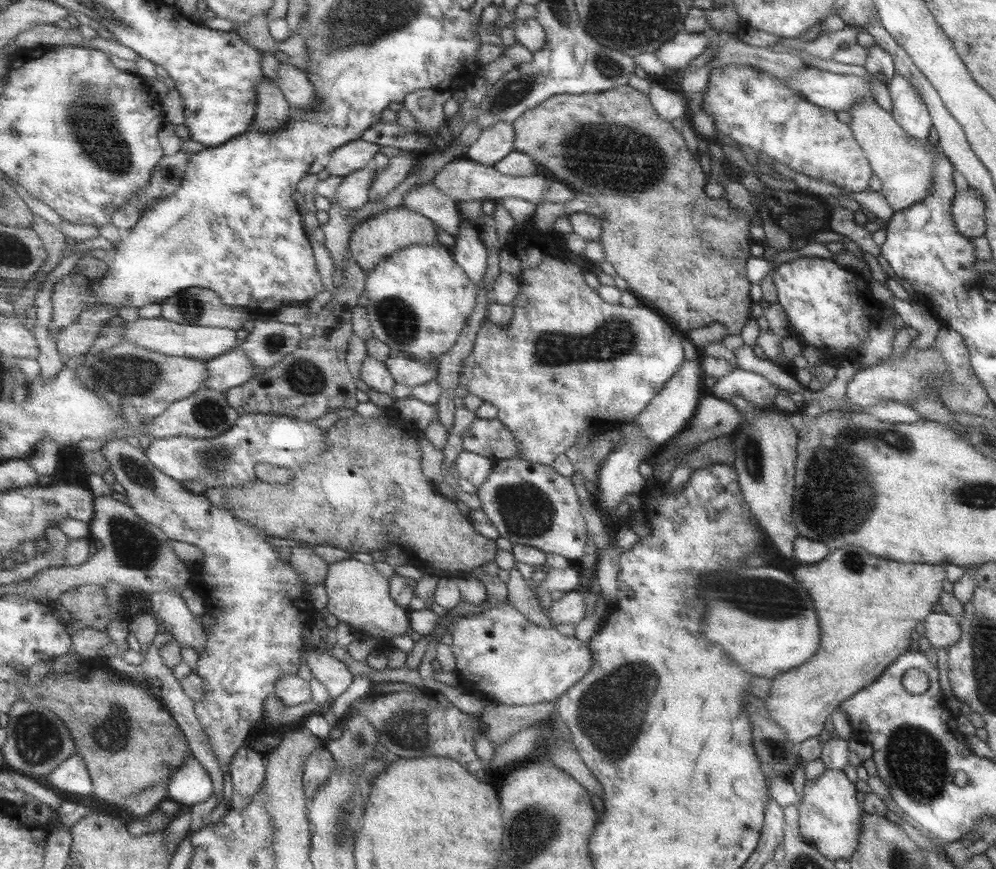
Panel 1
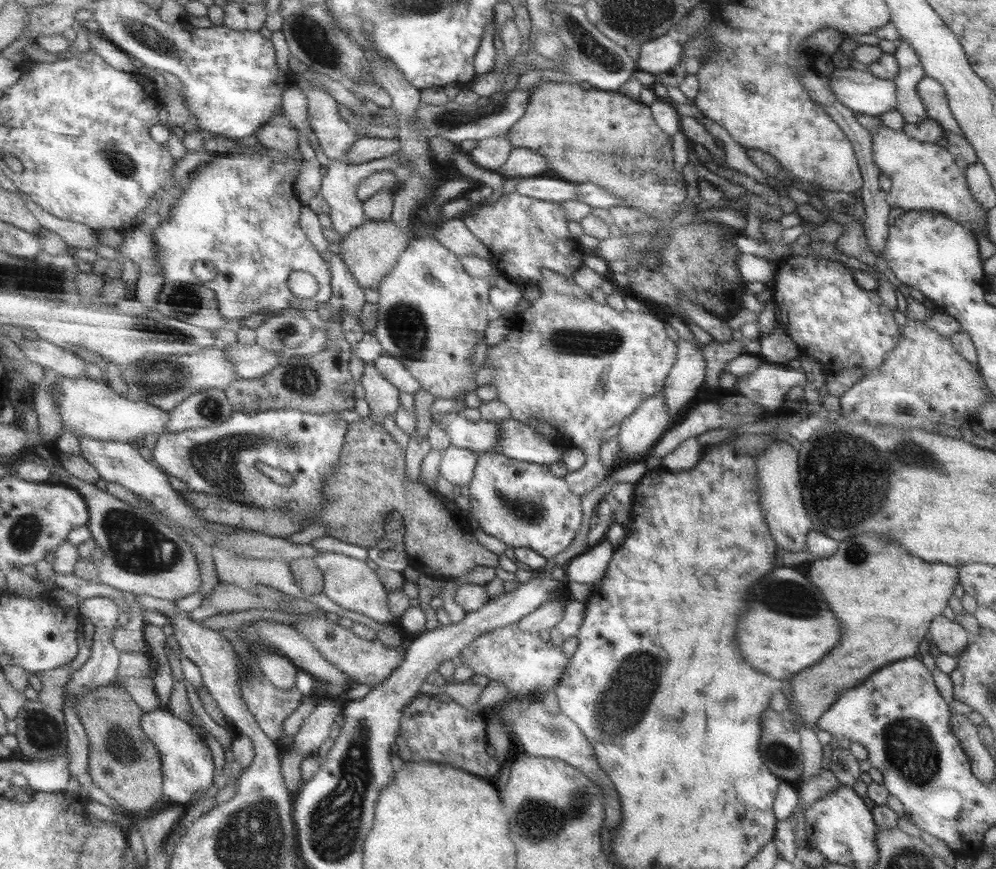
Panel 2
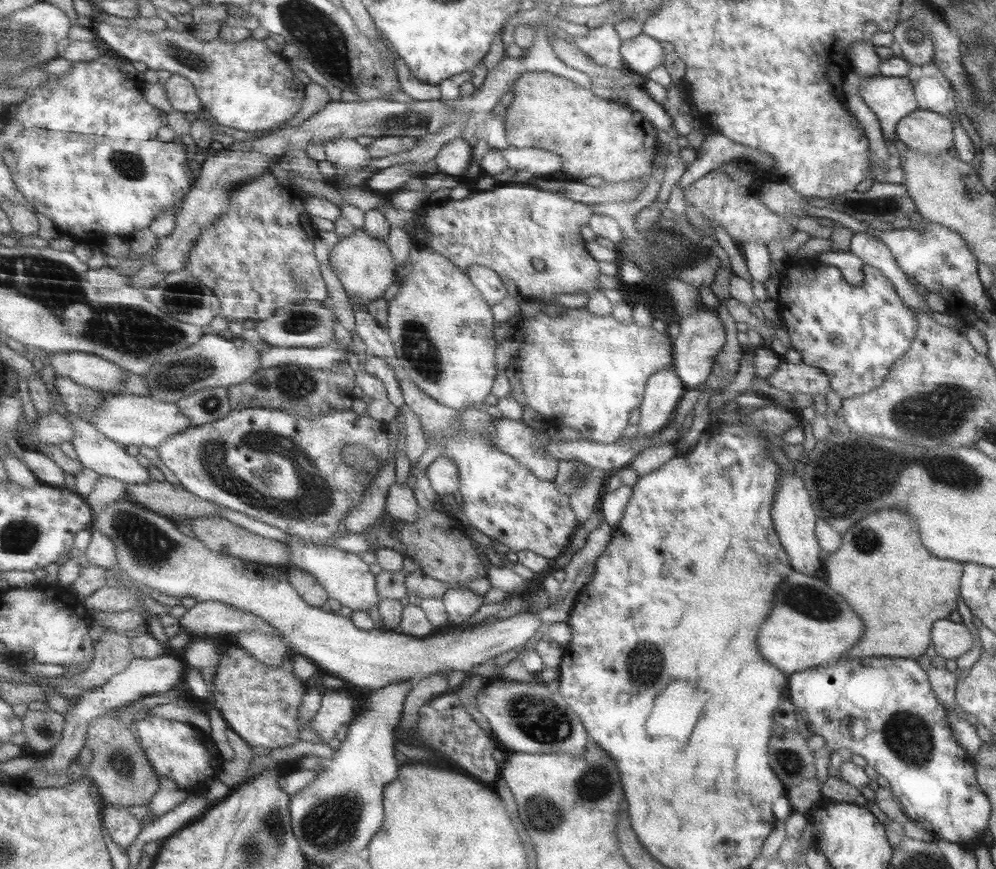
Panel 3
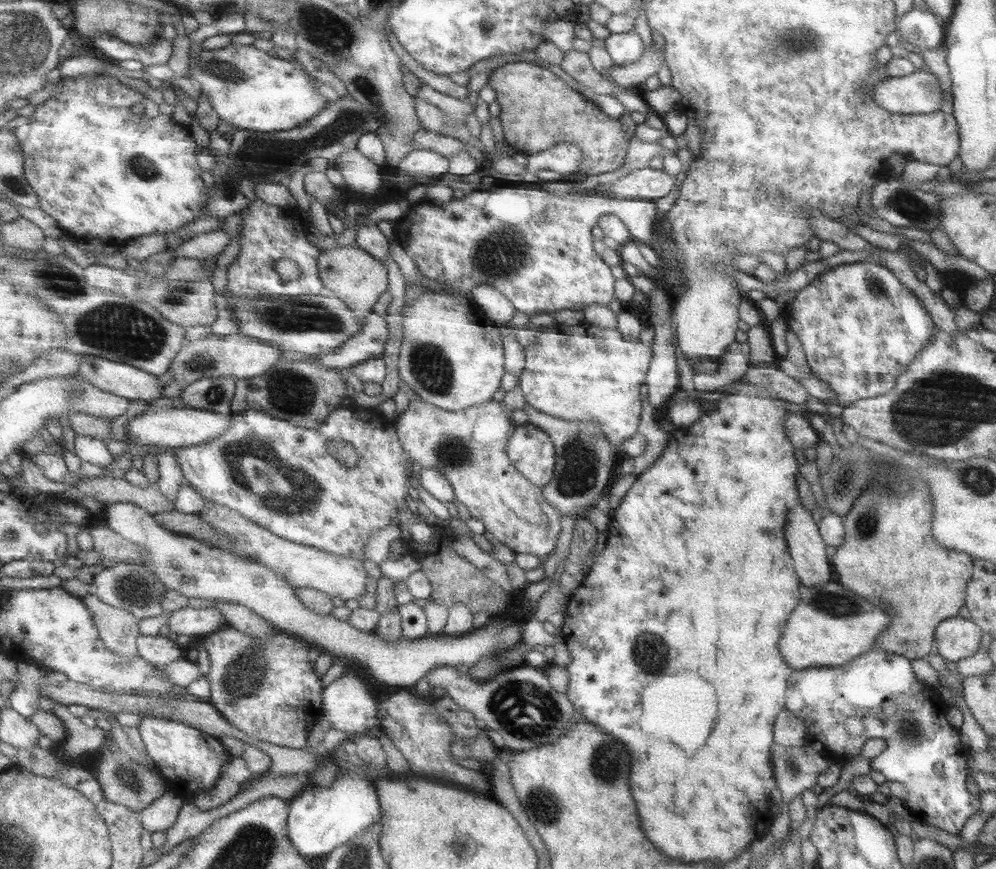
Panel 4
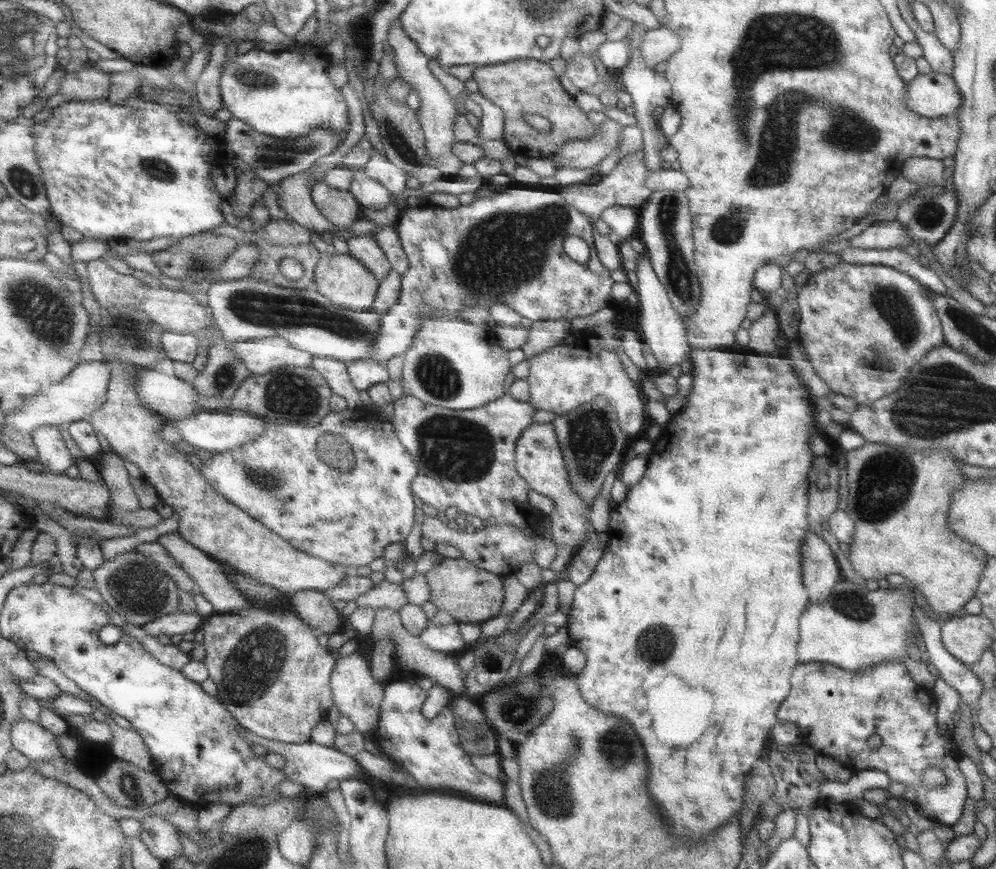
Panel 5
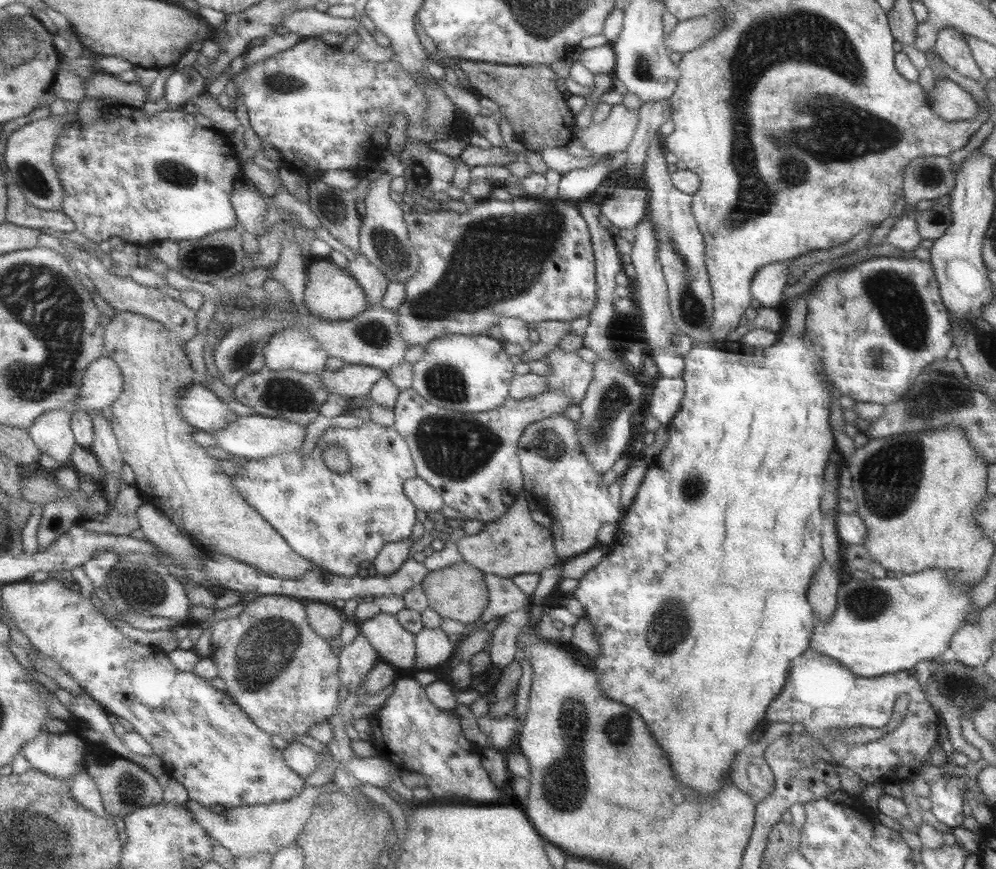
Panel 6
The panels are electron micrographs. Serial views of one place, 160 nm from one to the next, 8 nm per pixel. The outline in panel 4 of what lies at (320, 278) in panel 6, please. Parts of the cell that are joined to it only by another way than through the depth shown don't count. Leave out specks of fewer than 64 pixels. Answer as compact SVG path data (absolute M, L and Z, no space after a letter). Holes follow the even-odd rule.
M338 246L324 251L320 258L321 277L325 280L327 290L332 290L339 298L349 304L358 316L366 318L369 314L375 314L375 308L382 296L391 290L391 276L389 267L376 259L362 247Z

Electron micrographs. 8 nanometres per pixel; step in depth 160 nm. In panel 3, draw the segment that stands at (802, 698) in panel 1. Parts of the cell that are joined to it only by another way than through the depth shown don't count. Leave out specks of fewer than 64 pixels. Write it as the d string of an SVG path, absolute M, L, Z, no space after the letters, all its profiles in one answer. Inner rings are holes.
M878 510L874 514L866 514L842 537L840 548L823 561L821 577L840 596L844 596L854 612L858 612L858 616L866 622L864 636L844 657L853 659L889 656L917 660L926 655L934 622L948 619L953 610L961 607L960 585L965 563L934 558L925 549L921 534L918 534L918 526L914 526L914 520L900 510Z

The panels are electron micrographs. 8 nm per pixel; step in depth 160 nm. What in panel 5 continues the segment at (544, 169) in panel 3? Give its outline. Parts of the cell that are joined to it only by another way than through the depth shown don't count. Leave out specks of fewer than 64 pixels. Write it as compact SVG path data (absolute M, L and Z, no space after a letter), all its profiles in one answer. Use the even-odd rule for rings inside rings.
M606 118L601 123L601 129L594 136L570 141L560 152L552 156L557 168L588 168L600 164L606 156L616 150L622 136L620 122Z

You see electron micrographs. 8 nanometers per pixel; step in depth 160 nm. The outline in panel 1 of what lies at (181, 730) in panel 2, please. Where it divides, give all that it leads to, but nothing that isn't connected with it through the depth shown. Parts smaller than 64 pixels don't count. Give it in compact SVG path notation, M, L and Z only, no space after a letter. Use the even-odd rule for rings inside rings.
M190 755L189 759L186 766L174 772L168 796L192 808L212 798L216 787L213 775L196 755Z

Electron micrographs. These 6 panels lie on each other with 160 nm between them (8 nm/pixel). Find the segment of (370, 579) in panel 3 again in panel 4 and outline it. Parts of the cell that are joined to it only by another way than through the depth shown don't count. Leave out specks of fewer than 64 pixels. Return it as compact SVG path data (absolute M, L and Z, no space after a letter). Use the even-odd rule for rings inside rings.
M210 498L205 500L207 505L204 511L199 512L201 517L219 530L220 534L225 534L233 540L233 545L222 545L220 546L222 549L277 570L297 588L316 588L333 595L334 598L341 597L347 602L366 593L368 570L364 564L365 559L342 556L320 550L315 546L298 544L290 539L282 538L282 535L258 524L241 512L222 506Z

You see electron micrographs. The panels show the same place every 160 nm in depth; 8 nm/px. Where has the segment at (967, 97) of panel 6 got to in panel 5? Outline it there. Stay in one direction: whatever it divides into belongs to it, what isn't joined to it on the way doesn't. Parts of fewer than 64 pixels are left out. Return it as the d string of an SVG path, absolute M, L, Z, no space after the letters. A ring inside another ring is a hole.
M930 72L907 82L905 101L910 110L926 118L958 114L963 96L951 75Z

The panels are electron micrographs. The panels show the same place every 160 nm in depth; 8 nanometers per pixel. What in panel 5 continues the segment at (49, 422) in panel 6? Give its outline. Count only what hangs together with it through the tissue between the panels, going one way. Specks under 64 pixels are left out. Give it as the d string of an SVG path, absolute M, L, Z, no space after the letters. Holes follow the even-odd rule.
M42 425L33 432L39 446L41 460L52 472L67 474L77 459L65 439L65 426Z

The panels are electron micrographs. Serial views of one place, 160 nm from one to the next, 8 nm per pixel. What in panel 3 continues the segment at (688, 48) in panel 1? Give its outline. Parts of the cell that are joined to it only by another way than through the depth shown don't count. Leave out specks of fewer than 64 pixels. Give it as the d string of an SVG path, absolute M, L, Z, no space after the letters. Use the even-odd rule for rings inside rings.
M642 32L634 38L623 40L621 54L630 71L640 75L648 73L660 64L664 64L664 52L660 41Z

